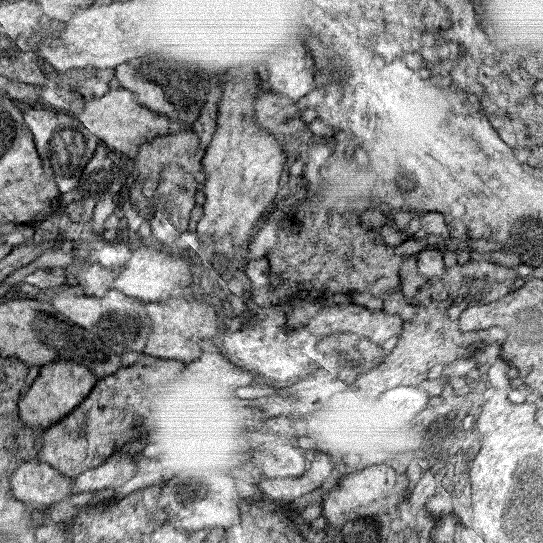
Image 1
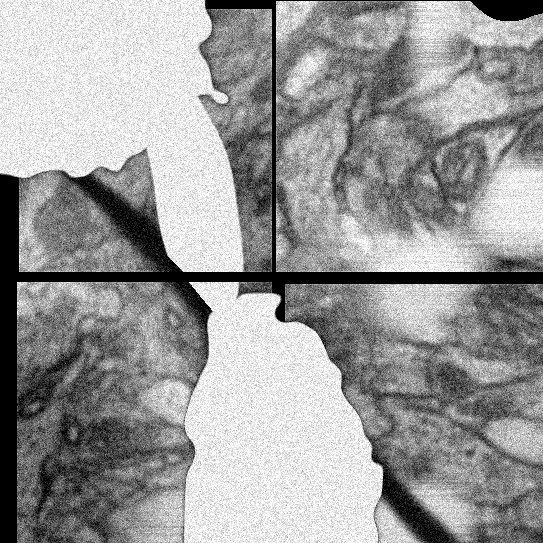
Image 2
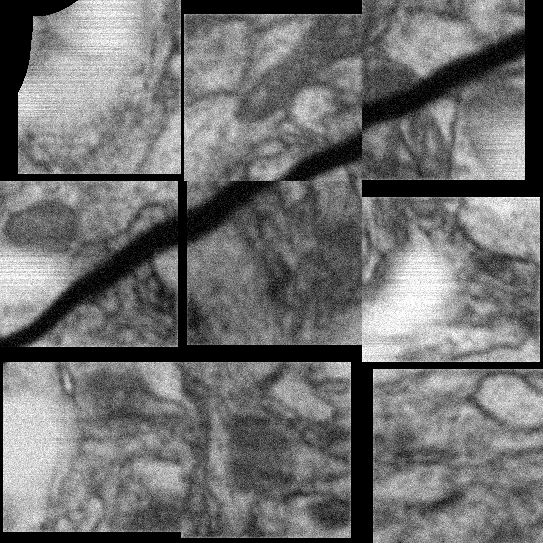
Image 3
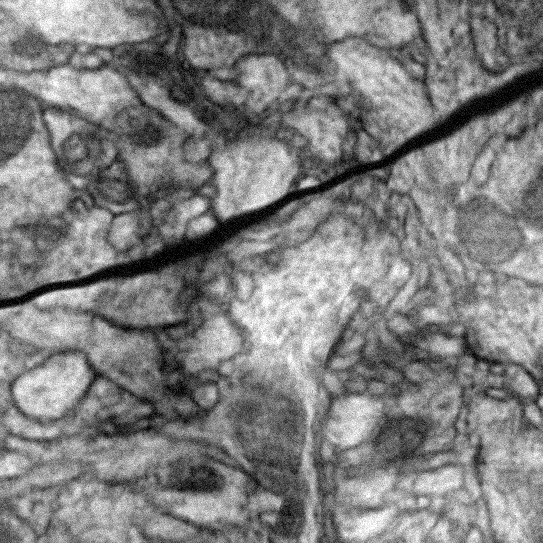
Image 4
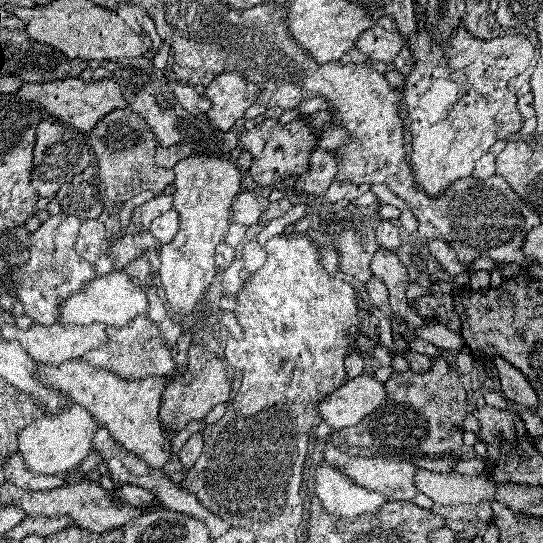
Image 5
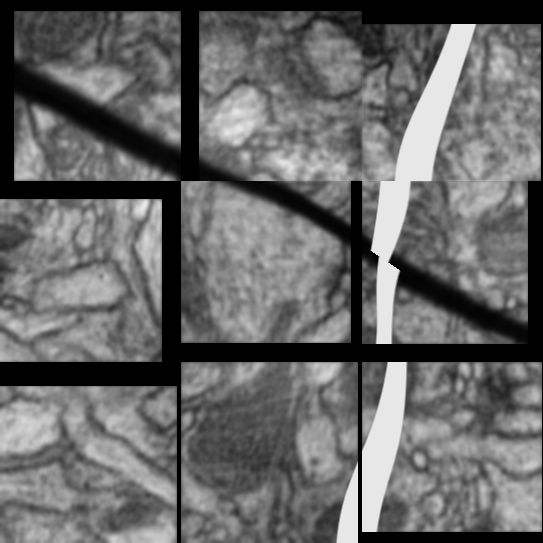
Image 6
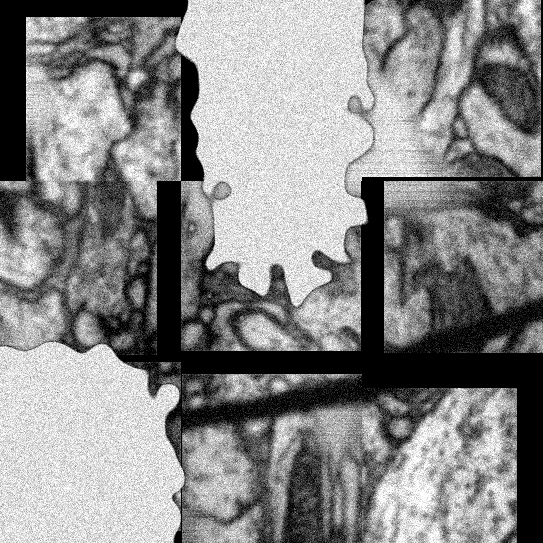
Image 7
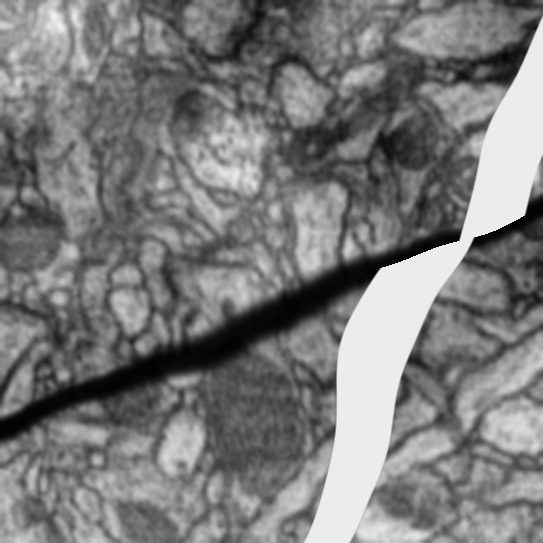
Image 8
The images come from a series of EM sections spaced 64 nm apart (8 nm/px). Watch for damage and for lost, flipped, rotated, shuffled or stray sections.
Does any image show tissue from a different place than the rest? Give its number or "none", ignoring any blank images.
7

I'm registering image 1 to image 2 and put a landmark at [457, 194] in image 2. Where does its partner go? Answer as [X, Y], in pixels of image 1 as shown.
[67, 174]

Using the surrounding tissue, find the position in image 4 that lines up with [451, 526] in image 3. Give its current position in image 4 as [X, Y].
[115, 511]

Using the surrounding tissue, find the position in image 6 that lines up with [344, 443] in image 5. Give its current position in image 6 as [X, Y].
[328, 402]

